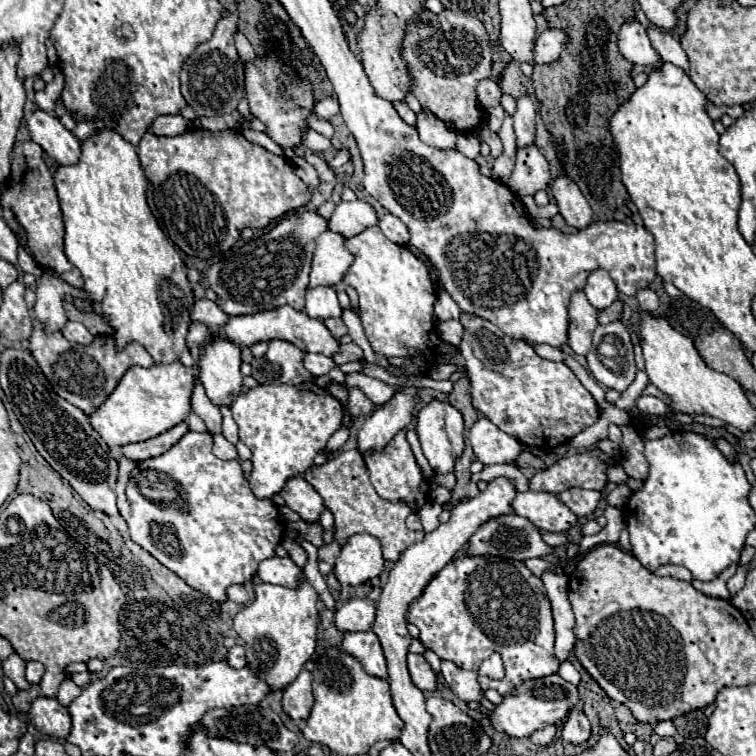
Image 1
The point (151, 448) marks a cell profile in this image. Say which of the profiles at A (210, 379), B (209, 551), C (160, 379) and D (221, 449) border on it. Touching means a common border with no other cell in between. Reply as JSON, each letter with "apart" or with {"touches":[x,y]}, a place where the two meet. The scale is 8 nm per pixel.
{"A":"apart","B":{"touches":[153,457]},"C":{"touches":[151,437]},"D":"apart"}

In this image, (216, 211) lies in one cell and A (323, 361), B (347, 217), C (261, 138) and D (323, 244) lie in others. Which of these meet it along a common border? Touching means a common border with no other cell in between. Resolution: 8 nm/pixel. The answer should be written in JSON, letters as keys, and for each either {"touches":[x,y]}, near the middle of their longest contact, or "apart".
{"A":"apart","B":"apart","C":{"touches":[258,144]},"D":"apart"}

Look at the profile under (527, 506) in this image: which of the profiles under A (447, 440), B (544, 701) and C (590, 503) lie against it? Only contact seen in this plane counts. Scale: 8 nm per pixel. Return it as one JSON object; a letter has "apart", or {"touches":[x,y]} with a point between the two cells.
{"A":"apart","B":"apart","C":{"touches":[567,506]}}

